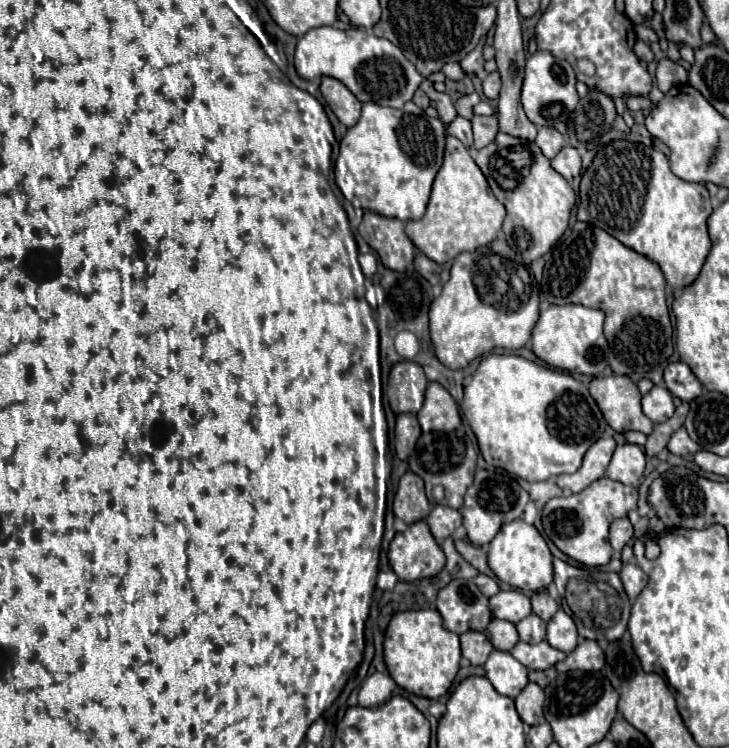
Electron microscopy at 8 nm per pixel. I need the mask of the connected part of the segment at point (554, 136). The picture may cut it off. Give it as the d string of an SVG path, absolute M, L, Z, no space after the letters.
M541 126L535 142L547 158L553 158L555 152L559 152L559 148L565 146L565 136L551 126Z

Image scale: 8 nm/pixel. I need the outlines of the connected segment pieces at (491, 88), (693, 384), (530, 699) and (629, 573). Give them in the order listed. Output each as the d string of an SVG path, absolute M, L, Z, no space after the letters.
M491 72L491 74L487 74L487 78L483 80L483 94L485 94L489 100L497 100L497 96L499 96L499 88L501 88L499 72Z
M685 362L669 364L665 368L665 384L671 394L675 394L677 398L687 400L687 402L695 400L695 396L699 396L703 390L701 382L695 378L695 374L691 372L691 368Z
M529 682L521 694L515 698L515 706L517 706L517 712L521 716L521 720L529 726L537 724L543 716L543 690L535 684L535 682Z
M637 564L623 566L623 570L619 572L619 576L621 576L625 592L627 592L627 596L631 600L635 600L639 596L639 592L647 586L647 574Z

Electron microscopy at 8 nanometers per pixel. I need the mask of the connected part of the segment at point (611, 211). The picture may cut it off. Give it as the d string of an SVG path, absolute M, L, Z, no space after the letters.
M611 140L583 172L577 220L599 226L621 244L657 262L673 290L689 286L711 250L707 218L711 214L705 184L677 178L661 150L627 140Z

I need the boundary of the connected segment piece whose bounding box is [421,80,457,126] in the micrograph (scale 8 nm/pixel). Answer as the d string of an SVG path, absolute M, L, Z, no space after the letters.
M425 80L425 82L421 84L421 88L423 88L423 92L429 94L431 100L435 100L435 108L437 108L439 120L441 120L445 126L451 124L451 122L455 120L455 116L457 116L457 110L455 110L455 106L453 106L451 98L449 98L447 94L443 94L443 92L437 92L437 90L433 88L433 82L431 82L431 80Z

